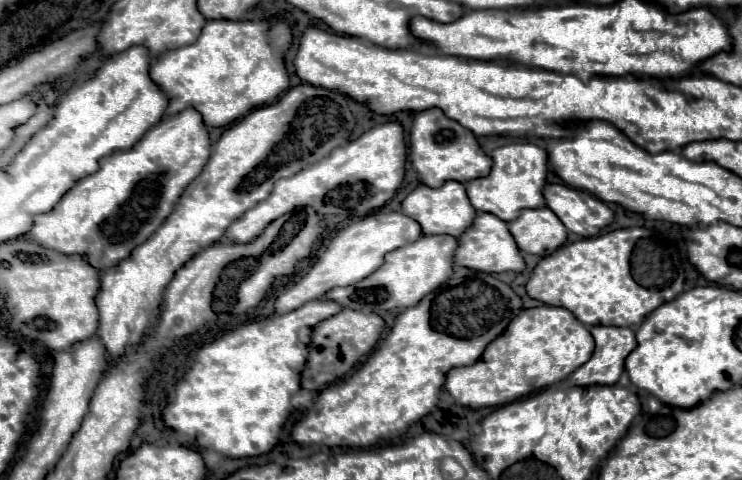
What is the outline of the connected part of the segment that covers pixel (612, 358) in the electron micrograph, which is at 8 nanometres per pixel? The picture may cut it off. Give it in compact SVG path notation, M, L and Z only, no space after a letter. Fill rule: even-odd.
M591 326L589 330L595 338L593 356L569 376L569 382L573 386L617 384L625 370L625 358L637 346L635 332L619 326Z

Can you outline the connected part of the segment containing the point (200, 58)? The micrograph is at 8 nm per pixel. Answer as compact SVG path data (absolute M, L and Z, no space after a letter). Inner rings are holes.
M281 16L267 20L209 20L195 44L167 50L155 58L151 66L151 78L167 92L169 108L167 114L177 114L185 108L195 108L203 114L207 126L227 126L237 118L249 114L253 108L271 104L289 88L285 70L285 52L293 40L289 22Z

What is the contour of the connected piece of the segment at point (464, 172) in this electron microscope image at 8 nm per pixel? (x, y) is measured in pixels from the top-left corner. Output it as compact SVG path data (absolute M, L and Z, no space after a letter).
M439 108L423 110L415 116L413 126L409 130L409 148L411 148L411 164L417 170L423 184L431 188L439 188L447 180L469 182L473 178L487 176L491 170L491 158L481 148L477 136L463 128L457 120L451 120Z

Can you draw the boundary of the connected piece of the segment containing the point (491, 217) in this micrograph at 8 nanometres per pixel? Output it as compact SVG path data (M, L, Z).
M479 212L473 226L465 230L459 238L459 248L455 252L455 264L475 268L481 272L521 272L525 268L525 260L521 250L517 250L517 242L509 234L507 222L501 222L495 214Z

